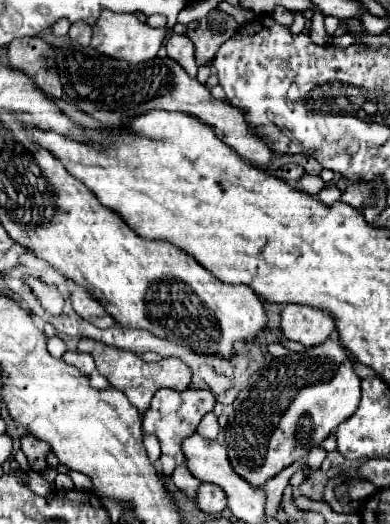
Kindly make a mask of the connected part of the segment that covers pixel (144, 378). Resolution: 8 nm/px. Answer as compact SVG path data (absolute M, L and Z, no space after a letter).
M81 338L79 340L79 352L89 352L95 358L97 370L109 380L109 384L113 388L119 388L127 400L137 408L139 416L145 414L145 410L151 404L153 394L159 388L171 388L171 390L187 390L191 384L191 370L179 360L179 358L163 358L155 364L149 364L145 360L141 360L139 356L127 352L127 350L115 350L111 346L103 346L101 342L95 342L91 338Z

